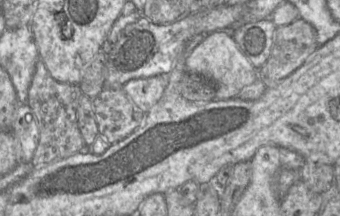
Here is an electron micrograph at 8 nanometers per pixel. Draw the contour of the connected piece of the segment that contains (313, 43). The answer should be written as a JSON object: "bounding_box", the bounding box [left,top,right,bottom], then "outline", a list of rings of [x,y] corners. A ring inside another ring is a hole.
{"bounding_box":[258,18,318,88],"outline":[[[298,18],[288,25],[278,26],[274,32],[271,54],[258,70],[258,77],[267,88],[273,87],[301,67],[318,47],[317,32],[307,21]]]}

